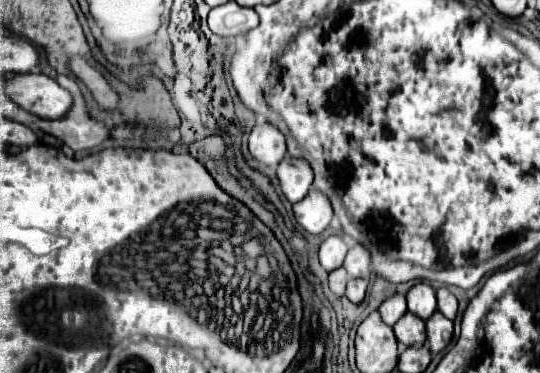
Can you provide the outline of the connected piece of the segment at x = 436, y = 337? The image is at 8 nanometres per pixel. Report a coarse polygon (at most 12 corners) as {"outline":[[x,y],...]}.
{"outline":[[437,310],[427,320],[427,342],[433,354],[453,336],[453,322]]}

